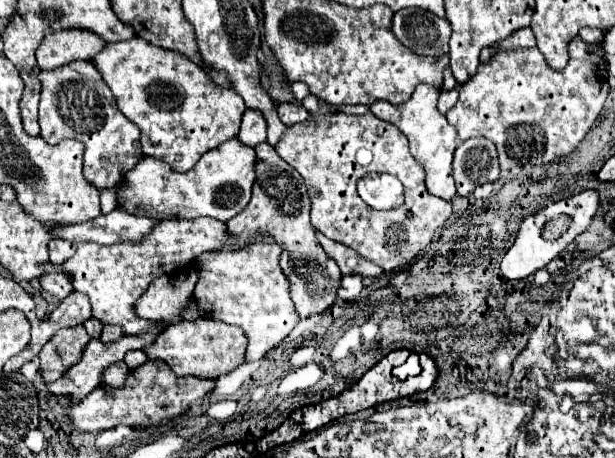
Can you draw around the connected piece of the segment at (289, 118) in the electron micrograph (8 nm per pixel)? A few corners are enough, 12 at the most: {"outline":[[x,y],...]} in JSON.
{"outline":[[300,103],[278,105],[284,125],[302,123],[308,111]]}

